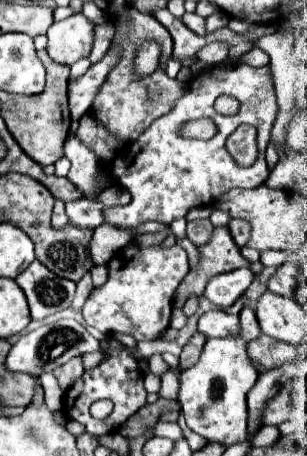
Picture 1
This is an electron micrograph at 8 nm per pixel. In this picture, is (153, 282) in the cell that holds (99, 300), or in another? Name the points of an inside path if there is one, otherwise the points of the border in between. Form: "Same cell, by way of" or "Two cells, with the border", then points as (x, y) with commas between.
Same cell, by way of (158, 284)

